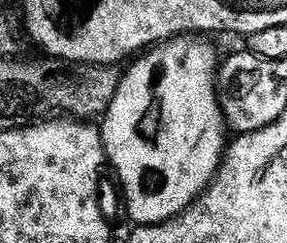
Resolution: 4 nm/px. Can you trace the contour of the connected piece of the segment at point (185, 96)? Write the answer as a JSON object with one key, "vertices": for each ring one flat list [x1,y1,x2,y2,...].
{"vertices":[[187,32,149,47,143,56,135,57,125,67,118,90,101,119,102,145,106,148,106,157,109,165,114,165,118,173,118,182,126,197,126,210,138,226,157,226,159,222,177,218,214,181,222,165,228,146,228,127,216,89,220,55,210,42,213,41]]}

